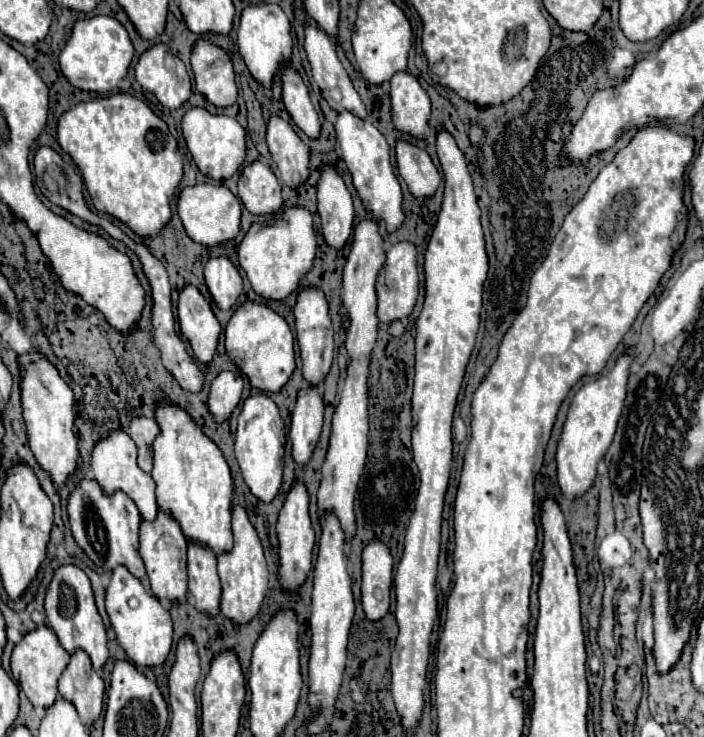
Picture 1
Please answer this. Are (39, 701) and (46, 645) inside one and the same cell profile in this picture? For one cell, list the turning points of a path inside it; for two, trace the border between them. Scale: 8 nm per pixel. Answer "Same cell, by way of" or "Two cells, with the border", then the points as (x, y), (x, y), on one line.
Same cell, by way of (42, 692), (48, 662)

